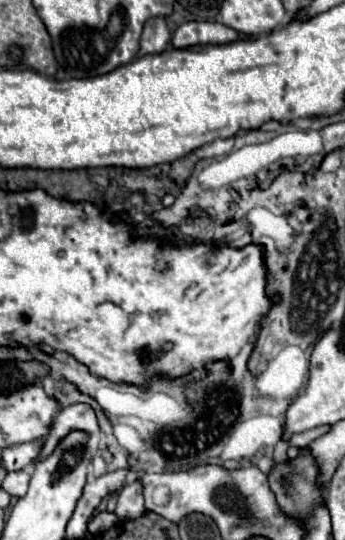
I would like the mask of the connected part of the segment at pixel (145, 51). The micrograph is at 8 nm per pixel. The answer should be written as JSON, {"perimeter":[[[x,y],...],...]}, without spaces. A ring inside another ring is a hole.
{"perimeter":[[[155,17],[151,21],[147,21],[147,25],[143,27],[143,35],[141,35],[141,49],[139,49],[139,57],[143,55],[151,55],[151,53],[163,53],[169,45],[169,29],[165,25],[163,17]]]}

